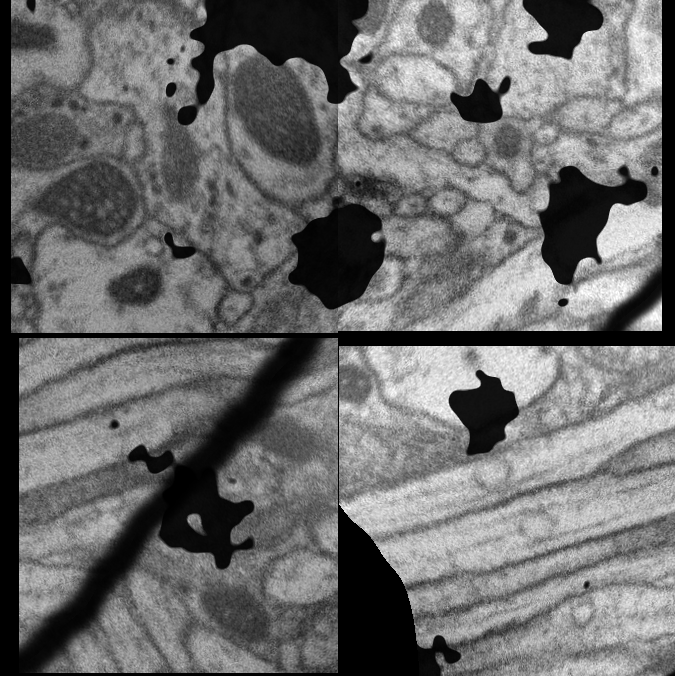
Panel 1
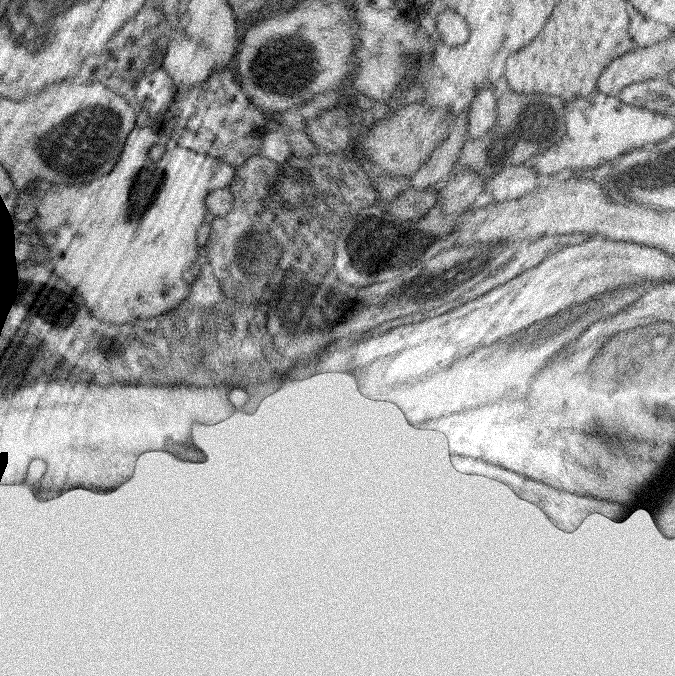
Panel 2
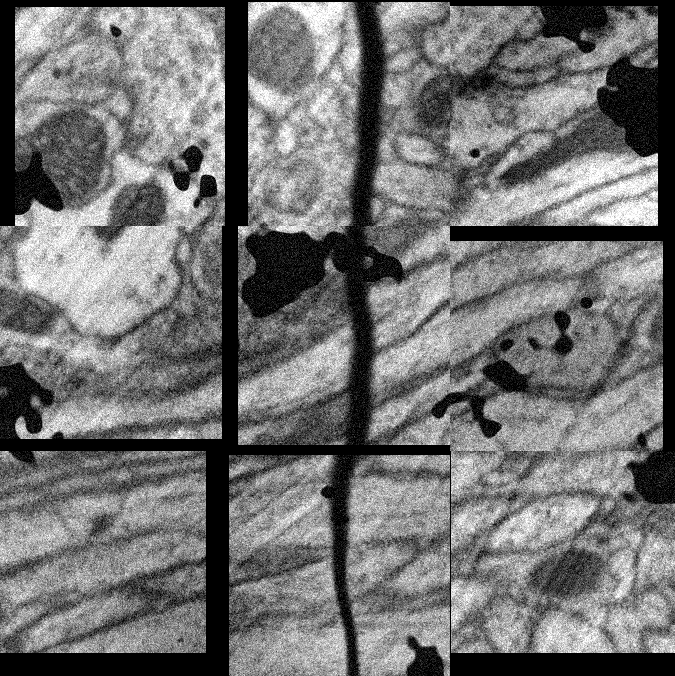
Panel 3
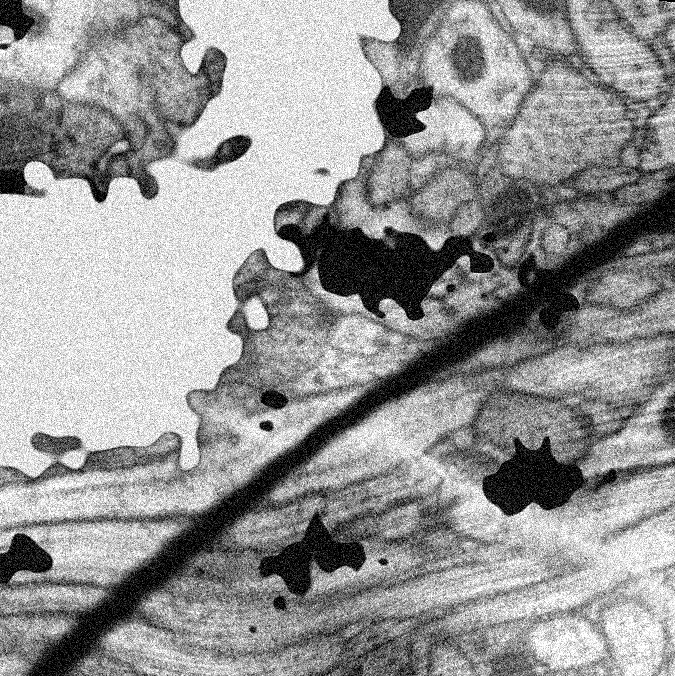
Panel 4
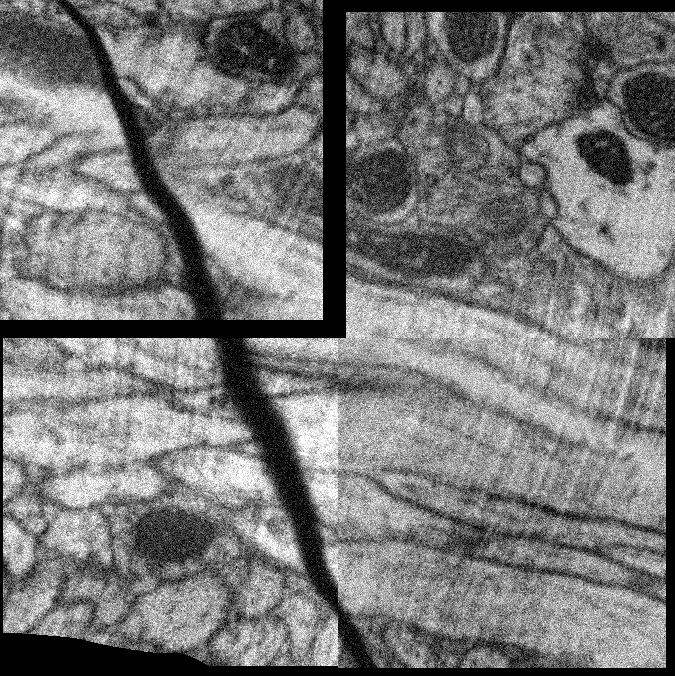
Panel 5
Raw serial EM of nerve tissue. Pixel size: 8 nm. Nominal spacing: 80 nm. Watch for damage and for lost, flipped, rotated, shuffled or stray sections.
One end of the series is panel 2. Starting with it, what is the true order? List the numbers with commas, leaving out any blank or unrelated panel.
2, 5, 3, 4, 1

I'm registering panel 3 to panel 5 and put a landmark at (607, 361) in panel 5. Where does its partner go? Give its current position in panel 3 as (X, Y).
(111, 403)

